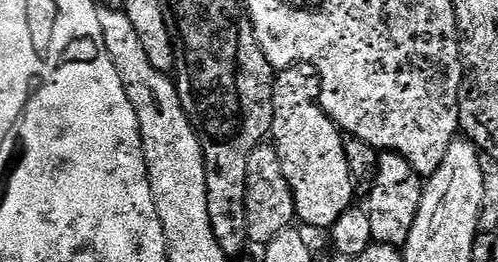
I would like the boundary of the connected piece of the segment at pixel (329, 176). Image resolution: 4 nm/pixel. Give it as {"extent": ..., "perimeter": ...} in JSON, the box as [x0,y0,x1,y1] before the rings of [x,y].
{"extent":[270,63,354,230],"perimeter":[[[311,63],[281,68],[273,85],[273,129],[270,137],[292,189],[295,216],[310,227],[329,230],[353,206],[354,181],[344,135],[319,102],[322,82]]]}

